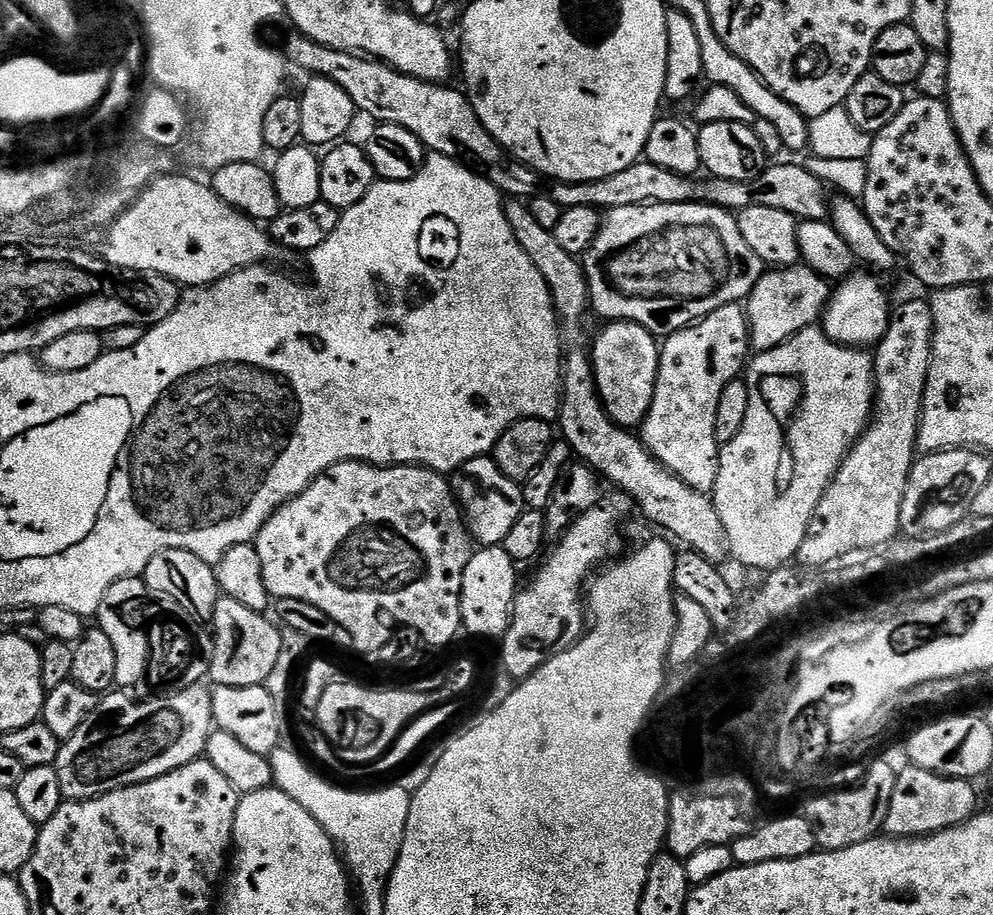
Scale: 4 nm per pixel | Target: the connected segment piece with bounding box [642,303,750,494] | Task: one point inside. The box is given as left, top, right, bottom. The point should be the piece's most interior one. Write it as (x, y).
(696, 364)

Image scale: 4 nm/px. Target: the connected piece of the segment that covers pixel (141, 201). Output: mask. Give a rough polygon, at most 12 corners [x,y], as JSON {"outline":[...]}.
{"outline":[[157,176],[104,259],[181,286],[264,264],[274,241],[207,183]]}

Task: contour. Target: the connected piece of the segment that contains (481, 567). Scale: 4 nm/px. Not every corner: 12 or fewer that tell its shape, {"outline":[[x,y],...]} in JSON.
{"outline":[[477,547],[462,574],[460,613],[478,638],[503,637],[517,561]]}

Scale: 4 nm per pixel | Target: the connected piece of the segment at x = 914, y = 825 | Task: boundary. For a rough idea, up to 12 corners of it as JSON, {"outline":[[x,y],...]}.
{"outline":[[900,768],[889,836],[929,836],[977,811],[966,780]]}

